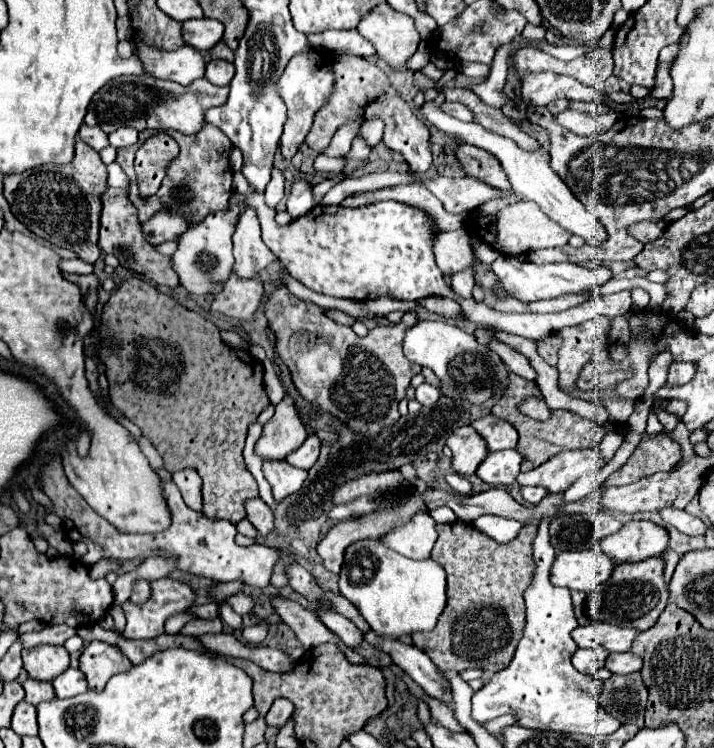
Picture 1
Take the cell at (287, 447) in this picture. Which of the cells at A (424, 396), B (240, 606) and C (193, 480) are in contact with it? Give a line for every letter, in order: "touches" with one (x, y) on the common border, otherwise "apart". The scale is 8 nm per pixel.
A: apart
B: apart
C: apart

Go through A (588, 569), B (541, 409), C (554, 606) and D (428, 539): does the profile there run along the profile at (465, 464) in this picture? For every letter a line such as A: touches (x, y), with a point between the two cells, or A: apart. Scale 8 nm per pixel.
A: apart
B: apart
C: apart
D: apart

